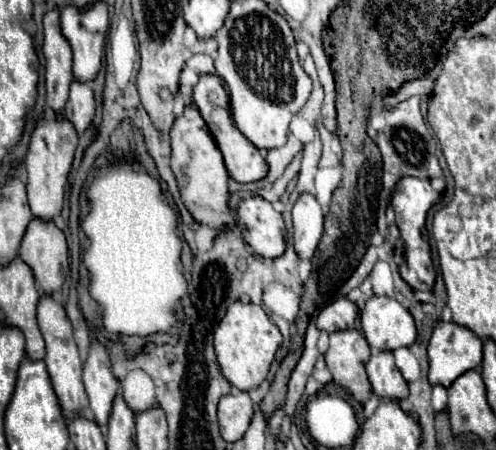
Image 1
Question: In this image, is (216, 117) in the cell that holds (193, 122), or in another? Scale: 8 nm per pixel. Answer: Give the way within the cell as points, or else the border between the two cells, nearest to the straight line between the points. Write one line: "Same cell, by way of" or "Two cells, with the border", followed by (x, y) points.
Two cells, with the border (193, 102), (199, 108), (201, 117), (207, 122), (207, 127), (223, 154), (224, 164), (230, 178)

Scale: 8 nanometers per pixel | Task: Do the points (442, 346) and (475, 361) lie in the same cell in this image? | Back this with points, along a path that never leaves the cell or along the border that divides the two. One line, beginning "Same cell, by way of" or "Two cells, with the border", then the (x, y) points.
Same cell, by way of (439, 348), (439, 354)

